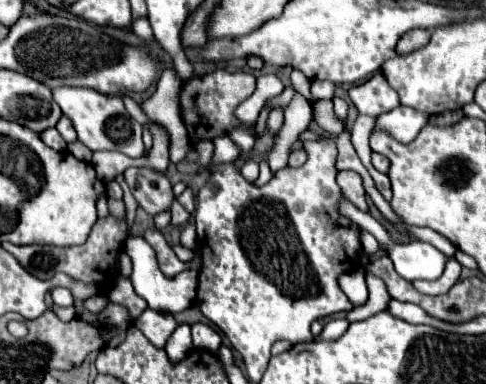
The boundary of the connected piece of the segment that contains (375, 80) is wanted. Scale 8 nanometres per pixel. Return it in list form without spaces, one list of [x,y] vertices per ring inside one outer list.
[[[380,71],[366,83],[352,87],[348,91],[348,97],[352,99],[352,103],[356,105],[356,109],[360,113],[374,115],[374,117],[378,117],[386,111],[392,111],[394,107],[400,105],[398,93],[388,85],[386,77]]]

